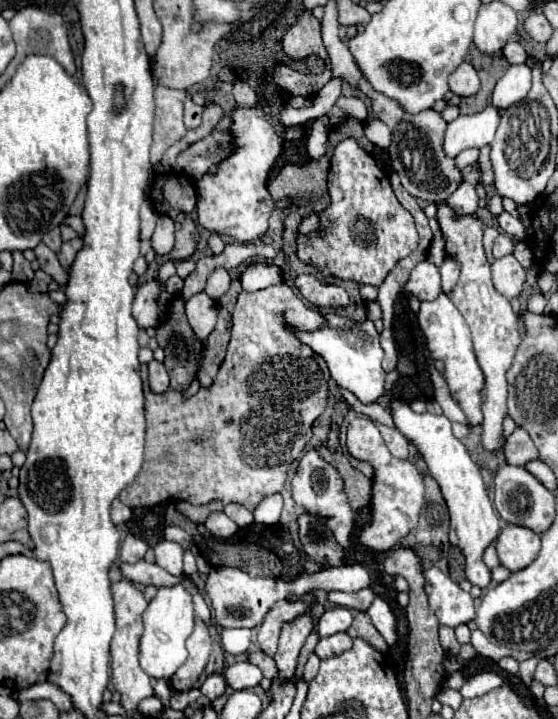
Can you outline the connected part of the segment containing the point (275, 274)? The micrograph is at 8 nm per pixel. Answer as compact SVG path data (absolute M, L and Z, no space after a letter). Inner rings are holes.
M259 263L255 267L249 267L241 275L241 287L243 287L243 291L259 291L259 289L265 289L267 285L279 283L281 279L283 279L283 275L277 265Z

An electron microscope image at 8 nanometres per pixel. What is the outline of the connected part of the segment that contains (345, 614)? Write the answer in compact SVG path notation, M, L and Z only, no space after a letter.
M331 607L319 617L315 629L319 637L329 637L335 635L337 631L347 631L349 625L351 625L351 611L345 607Z

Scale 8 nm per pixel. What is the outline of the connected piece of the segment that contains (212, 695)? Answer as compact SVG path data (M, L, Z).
M221 674L211 675L200 687L201 692L211 701L221 696L225 692L225 689L225 680Z

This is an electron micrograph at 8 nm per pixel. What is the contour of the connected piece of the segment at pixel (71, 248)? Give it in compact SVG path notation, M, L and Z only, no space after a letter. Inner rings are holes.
M77 237L77 239L71 239L71 241L65 241L65 243L61 245L59 253L57 253L61 265L63 265L63 267L69 267L69 265L73 263L73 259L75 259L75 253L77 253L81 247L83 247L83 241L81 241L79 237Z

